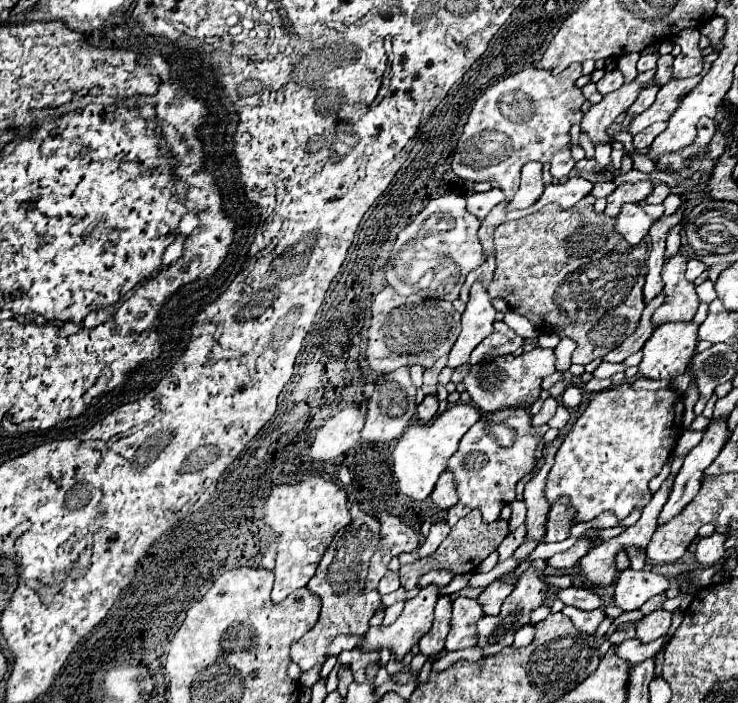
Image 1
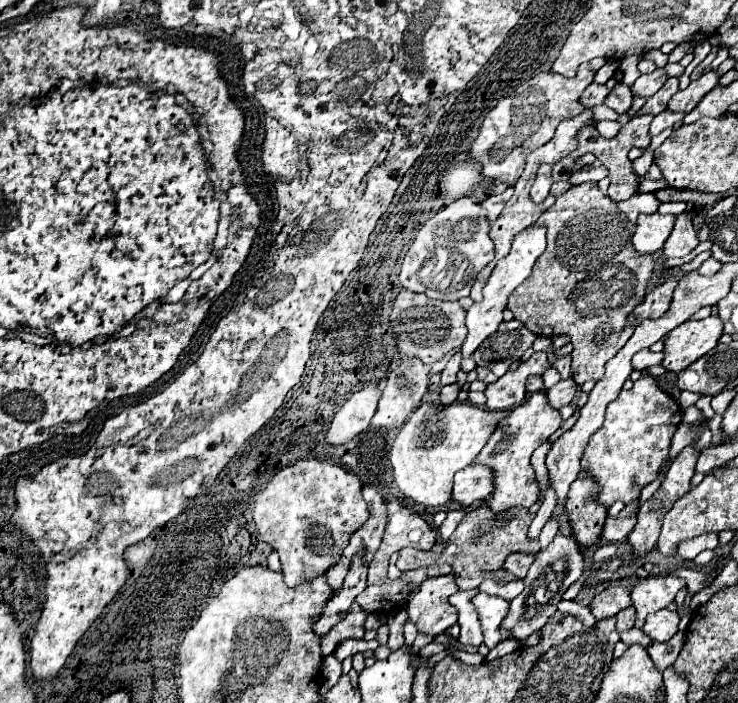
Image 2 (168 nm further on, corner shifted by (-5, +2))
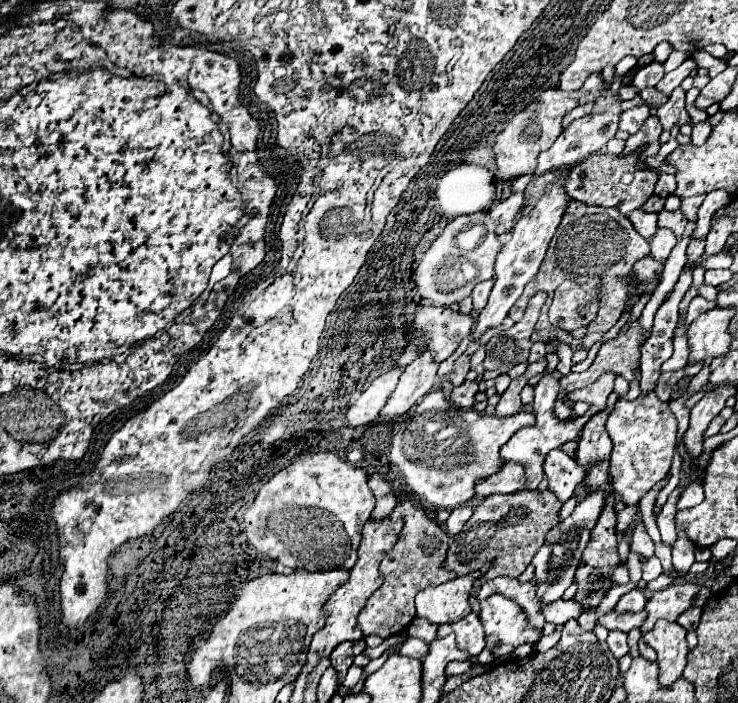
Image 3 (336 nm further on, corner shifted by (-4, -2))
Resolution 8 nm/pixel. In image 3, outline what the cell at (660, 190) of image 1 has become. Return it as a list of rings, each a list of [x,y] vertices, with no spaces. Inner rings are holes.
[[[649,116],[643,122],[643,128],[634,135],[630,135],[626,140],[625,148],[621,154],[623,156],[630,154],[640,146],[649,144],[649,148],[645,150],[645,156],[655,156],[659,152],[659,134],[661,134],[661,124],[657,120],[657,116]]]

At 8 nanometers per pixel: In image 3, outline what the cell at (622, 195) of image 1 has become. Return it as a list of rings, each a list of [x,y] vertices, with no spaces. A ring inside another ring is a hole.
[[[639,208],[629,214],[629,220],[643,238],[651,238],[655,234],[655,228],[657,228],[657,214],[655,212],[645,212],[643,208]]]

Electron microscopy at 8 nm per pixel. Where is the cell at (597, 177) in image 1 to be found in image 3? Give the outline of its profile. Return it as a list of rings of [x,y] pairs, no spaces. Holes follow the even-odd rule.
[[[647,144],[627,156],[623,156],[623,154],[613,156],[607,152],[599,152],[599,154],[589,156],[587,160],[575,164],[575,168],[571,168],[571,172],[567,174],[567,184],[565,184],[567,194],[571,198],[583,200],[587,204],[613,206],[621,214],[629,214],[631,210],[641,208],[645,204],[645,200],[653,194],[653,186],[657,180],[653,170],[637,170],[639,156],[645,152],[645,148],[647,148]]]

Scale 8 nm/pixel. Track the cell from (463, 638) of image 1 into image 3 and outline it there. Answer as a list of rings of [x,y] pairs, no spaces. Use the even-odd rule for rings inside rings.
[[[493,594],[493,596],[489,596],[487,600],[481,602],[479,618],[481,618],[483,628],[485,628],[487,650],[491,650],[491,652],[495,654],[495,658],[511,654],[519,644],[525,644],[525,642],[537,642],[537,640],[539,640],[539,634],[527,624],[523,608],[521,608],[517,602],[507,600],[507,598],[501,596],[501,594]]]

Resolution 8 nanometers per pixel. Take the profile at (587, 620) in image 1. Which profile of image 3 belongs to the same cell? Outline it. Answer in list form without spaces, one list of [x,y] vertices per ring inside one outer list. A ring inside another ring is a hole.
[[[611,630],[609,632],[609,638],[607,638],[607,644],[609,644],[609,650],[613,652],[615,658],[621,658],[629,652],[629,646],[627,646],[627,634],[625,632],[619,632],[619,630]]]

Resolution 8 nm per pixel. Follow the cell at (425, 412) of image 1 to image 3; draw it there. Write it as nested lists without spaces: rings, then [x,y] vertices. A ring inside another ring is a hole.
[[[465,380],[461,386],[453,388],[451,392],[451,402],[457,406],[457,408],[471,408],[475,404],[475,394],[477,394],[477,382],[469,382]]]

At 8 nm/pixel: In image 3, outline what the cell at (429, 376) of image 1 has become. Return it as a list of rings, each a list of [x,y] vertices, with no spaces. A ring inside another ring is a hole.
[[[463,354],[463,356],[459,356],[459,358],[455,360],[453,372],[449,374],[449,382],[451,382],[453,386],[459,386],[459,384],[465,380],[467,372],[469,372],[469,356]]]

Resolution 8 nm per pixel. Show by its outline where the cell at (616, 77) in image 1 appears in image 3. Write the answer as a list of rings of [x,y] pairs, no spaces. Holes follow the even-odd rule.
[[[643,104],[643,106],[635,106],[635,108],[629,108],[625,112],[621,112],[619,116],[619,128],[633,134],[641,128],[643,120],[649,116],[649,108]]]

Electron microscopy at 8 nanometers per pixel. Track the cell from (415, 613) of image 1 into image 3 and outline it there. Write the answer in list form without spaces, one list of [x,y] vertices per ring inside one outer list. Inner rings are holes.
[[[471,572],[465,576],[457,576],[441,586],[421,590],[415,596],[417,616],[437,626],[459,622],[471,612],[467,598],[473,592],[473,580],[479,576],[481,572]]]

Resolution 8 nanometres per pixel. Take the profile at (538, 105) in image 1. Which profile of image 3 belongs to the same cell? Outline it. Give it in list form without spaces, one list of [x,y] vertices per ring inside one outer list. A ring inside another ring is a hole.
[[[595,72],[585,80],[585,84],[579,90],[575,90],[575,92],[555,90],[555,94],[547,94],[547,100],[533,100],[533,108],[525,108],[519,114],[515,114],[505,124],[505,128],[499,132],[499,136],[495,138],[495,144],[493,144],[499,180],[513,180],[521,174],[533,172],[537,166],[537,154],[547,150],[555,142],[555,138],[563,132],[563,126],[561,126],[563,116],[567,112],[571,112],[575,106],[593,102],[601,94],[603,86],[605,86],[603,76]]]

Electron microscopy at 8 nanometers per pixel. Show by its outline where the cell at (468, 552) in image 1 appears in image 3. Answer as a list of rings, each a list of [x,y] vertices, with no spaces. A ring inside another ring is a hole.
[[[519,490],[515,494],[495,494],[485,498],[475,508],[463,530],[453,536],[443,568],[453,570],[455,574],[469,574],[489,564],[489,570],[475,580],[475,586],[481,586],[495,576],[517,578],[529,566],[533,554],[541,548],[547,532],[557,522],[557,498],[549,490],[543,494],[537,490]]]

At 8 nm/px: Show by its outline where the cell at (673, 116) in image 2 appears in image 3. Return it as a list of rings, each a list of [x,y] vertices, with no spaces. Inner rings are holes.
[[[675,88],[669,100],[657,110],[657,116],[663,130],[671,130],[673,126],[681,126],[681,124],[693,124],[691,116],[685,110],[685,90]]]

